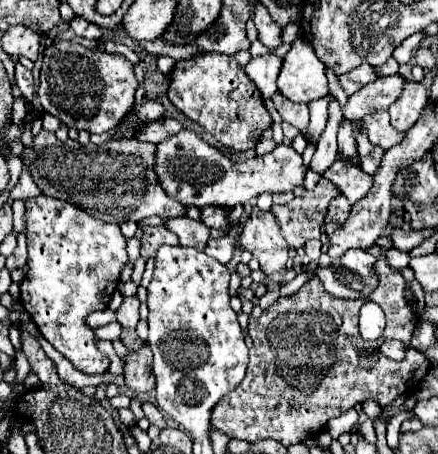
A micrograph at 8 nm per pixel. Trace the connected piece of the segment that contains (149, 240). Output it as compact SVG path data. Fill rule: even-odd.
M146 226L144 234L142 234L142 248L140 254L148 260L154 258L154 252L158 252L158 248L162 244L170 244L170 246L178 246L178 236L174 232L170 232L166 226Z

